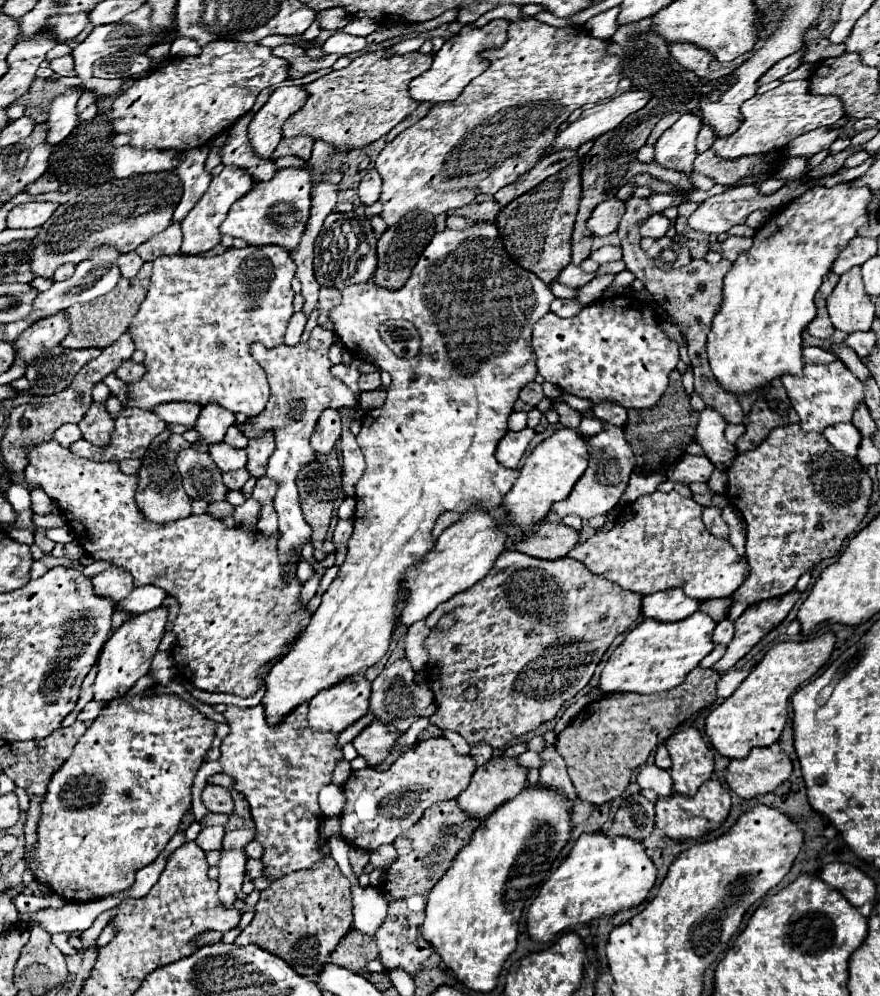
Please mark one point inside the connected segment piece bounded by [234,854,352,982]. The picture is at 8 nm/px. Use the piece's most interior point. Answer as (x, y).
(301, 917)

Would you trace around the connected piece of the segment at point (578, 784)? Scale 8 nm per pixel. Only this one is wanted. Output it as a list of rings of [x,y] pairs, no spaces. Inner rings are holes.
[[[694,668],[682,686],[666,694],[606,694],[602,700],[588,704],[556,742],[556,750],[568,766],[568,776],[578,798],[592,806],[602,806],[622,796],[632,772],[646,762],[650,752],[668,740],[694,712],[716,700],[718,680],[720,674],[712,668]]]

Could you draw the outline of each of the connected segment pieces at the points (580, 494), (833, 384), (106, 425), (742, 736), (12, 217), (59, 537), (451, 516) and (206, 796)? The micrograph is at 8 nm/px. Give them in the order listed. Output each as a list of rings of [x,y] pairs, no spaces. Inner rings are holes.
[[[606,424],[606,428],[600,434],[596,434],[594,438],[590,438],[588,444],[590,444],[590,460],[588,460],[586,472],[580,476],[580,480],[572,488],[570,496],[552,506],[552,512],[558,518],[564,518],[566,514],[578,514],[586,522],[592,516],[608,514],[618,504],[620,496],[624,494],[624,490],[628,486],[628,478],[634,470],[636,460],[634,460],[634,452],[632,452],[630,444],[624,438],[622,428]]]
[[[840,360],[826,366],[804,364],[804,378],[782,376],[782,384],[788,392],[794,410],[800,416],[800,426],[806,432],[822,432],[826,426],[838,422],[850,422],[856,404],[864,400],[862,382]]]
[[[94,402],[78,426],[82,430],[84,440],[92,442],[94,446],[104,448],[110,444],[110,438],[114,432],[114,420],[110,418],[110,414],[102,404]]]
[[[824,634],[814,640],[780,642],[772,646],[762,662],[758,662],[748,678],[738,686],[738,690],[708,714],[704,730],[718,754],[732,760],[742,760],[752,748],[772,746],[778,742],[786,724],[790,696],[828,662],[834,642],[834,634]]]
[[[28,202],[14,206],[8,214],[8,228],[36,228],[42,226],[58,208],[54,202]]]
[[[62,526],[62,528],[52,528],[52,530],[46,532],[46,536],[48,536],[52,542],[60,542],[60,544],[68,544],[68,542],[74,540],[74,536],[70,534],[70,530],[68,530],[66,526]]]
[[[446,512],[446,514],[442,514],[442,516],[436,520],[436,526],[434,526],[434,540],[436,540],[448,526],[452,526],[456,520],[460,520],[460,514],[456,514],[456,512]]]
[[[206,786],[202,792],[202,802],[210,812],[218,812],[218,814],[232,814],[234,812],[234,804],[232,804],[232,796],[226,788],[222,786]]]

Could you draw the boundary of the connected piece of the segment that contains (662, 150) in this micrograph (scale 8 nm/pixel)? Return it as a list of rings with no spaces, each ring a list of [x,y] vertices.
[[[682,114],[654,144],[654,162],[686,174],[698,190],[710,190],[714,186],[712,179],[696,174],[692,166],[696,158],[696,136],[700,128],[700,116],[696,118],[694,114]]]

